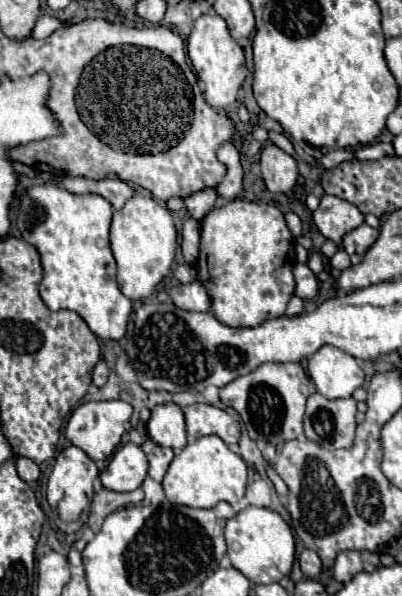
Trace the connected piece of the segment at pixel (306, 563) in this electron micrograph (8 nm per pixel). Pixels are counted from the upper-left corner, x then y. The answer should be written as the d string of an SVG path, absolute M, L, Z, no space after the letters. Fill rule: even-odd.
M305 548L299 556L299 564L301 564L301 572L305 574L305 578L317 578L321 574L321 560L317 556L317 552Z

